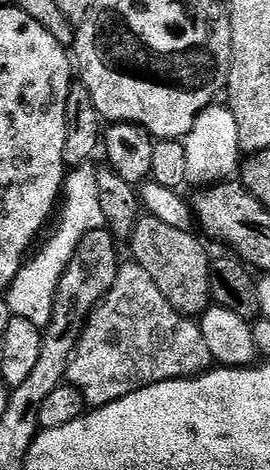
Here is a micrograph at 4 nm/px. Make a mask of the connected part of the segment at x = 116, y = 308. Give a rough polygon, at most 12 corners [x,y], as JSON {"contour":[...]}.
{"contour":[[136,262],[85,317],[65,383],[90,406],[212,360]]}

